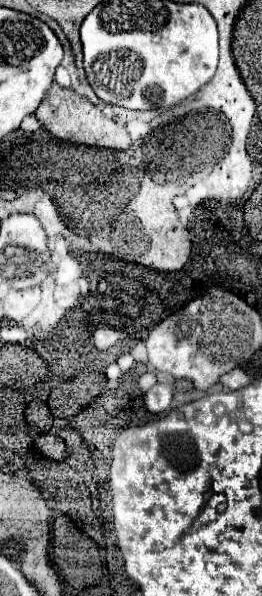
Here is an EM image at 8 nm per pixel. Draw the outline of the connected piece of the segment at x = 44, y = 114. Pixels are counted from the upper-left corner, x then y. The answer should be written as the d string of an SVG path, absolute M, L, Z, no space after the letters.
M50 88L48 96L38 106L36 116L52 132L52 136L66 142L100 146L100 148L126 148L126 144L130 144L130 134L124 124L118 124L116 120L104 116L102 110L98 110L98 106L94 106L84 96L78 96L70 88Z

